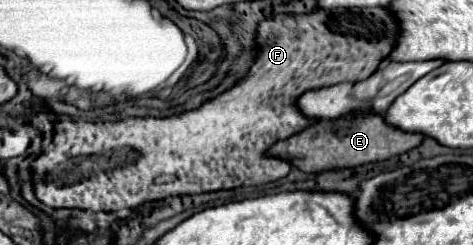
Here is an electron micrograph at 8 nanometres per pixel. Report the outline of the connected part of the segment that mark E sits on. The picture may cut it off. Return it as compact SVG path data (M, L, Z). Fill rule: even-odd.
M356 115L356 117L348 117L346 121L310 125L304 131L272 145L266 155L284 159L304 173L322 173L322 171L352 169L366 163L386 161L394 155L402 155L418 147L420 143L422 143L422 135L394 129L384 121L382 115Z

